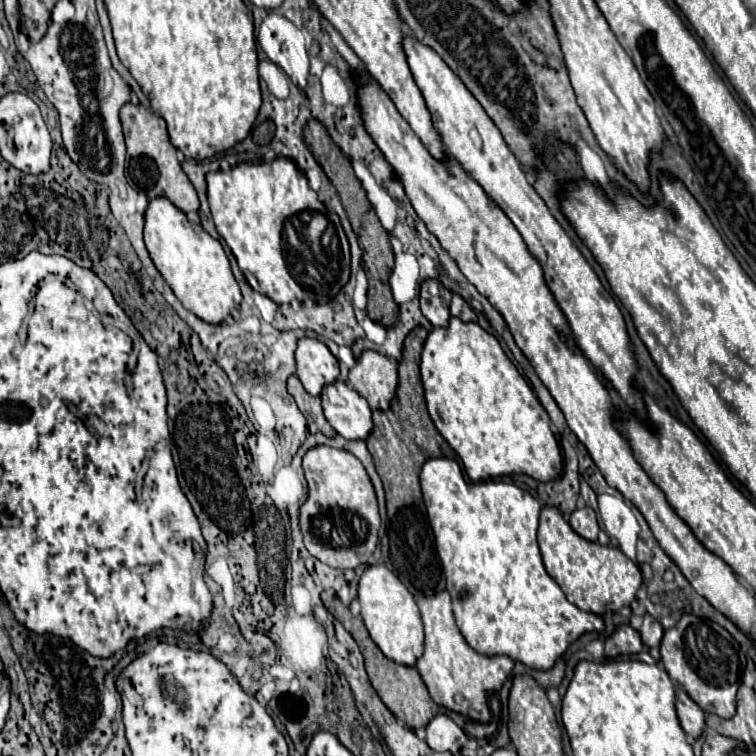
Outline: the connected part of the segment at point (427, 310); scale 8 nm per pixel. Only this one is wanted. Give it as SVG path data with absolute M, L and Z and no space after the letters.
M425 280L421 284L421 312L423 316L433 324L433 326L447 326L449 324L449 302L451 302L451 292L443 288L441 282L437 280Z

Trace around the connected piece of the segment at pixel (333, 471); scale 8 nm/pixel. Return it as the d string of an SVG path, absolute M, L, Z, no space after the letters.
M317 446L305 454L303 470L309 482L309 498L299 512L305 548L331 568L355 570L367 564L377 546L381 520L375 490L363 464L351 452Z

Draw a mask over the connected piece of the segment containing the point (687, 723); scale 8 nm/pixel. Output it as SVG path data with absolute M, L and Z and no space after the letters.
M681 688L677 690L677 716L679 716L681 726L687 732L687 736L699 738L703 734L705 714Z

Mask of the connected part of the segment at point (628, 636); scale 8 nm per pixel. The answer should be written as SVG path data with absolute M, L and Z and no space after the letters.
M629 624L619 626L607 640L605 640L605 656L617 658L627 654L639 654L643 650L643 642L637 630L633 630Z

